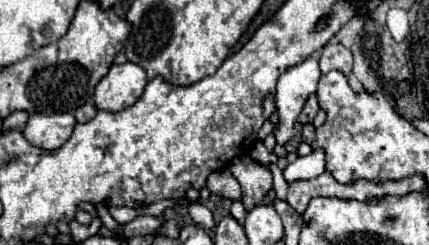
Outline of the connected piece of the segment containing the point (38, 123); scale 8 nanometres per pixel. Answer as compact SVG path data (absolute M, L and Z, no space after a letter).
M33 113L23 129L23 135L33 147L53 151L59 149L59 145L67 143L67 137L71 137L75 125L77 121L71 113L57 113L57 115Z

